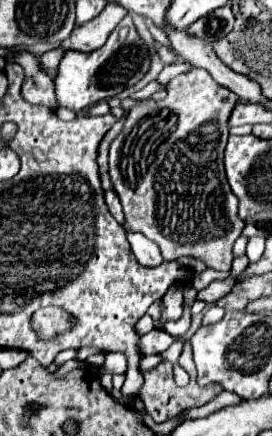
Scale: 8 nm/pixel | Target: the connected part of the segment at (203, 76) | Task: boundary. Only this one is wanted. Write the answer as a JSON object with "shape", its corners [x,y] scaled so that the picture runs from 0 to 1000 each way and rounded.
{"shape":[[[735,156],[632,179],[610,211],[610,225],[588,234],[544,225],[500,239],[478,252],[449,298],[404,330],[397,399],[456,477],[456,523],[478,532],[515,532],[574,555],[610,601],[706,587],[757,601],[765,615],[846,619],[860,592],[853,564],[904,518],[875,500],[875,454],[838,427],[816,376],[824,335],[838,321],[838,266],[875,220],[838,202],[801,197],[801,188],[787,188],[787,179]]]}

